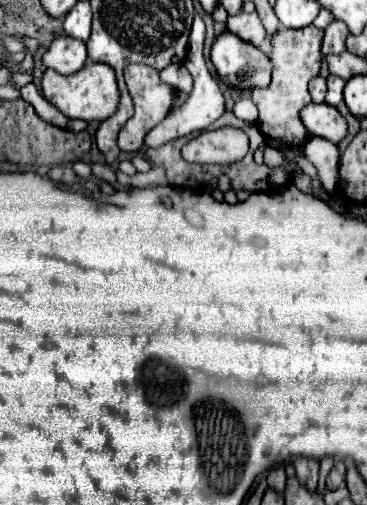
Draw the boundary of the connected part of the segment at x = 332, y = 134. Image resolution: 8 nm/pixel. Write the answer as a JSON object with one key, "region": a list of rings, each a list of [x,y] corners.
{"region":[[[310,103],[300,113],[304,127],[318,137],[324,137],[332,143],[340,143],[346,137],[348,125],[346,119],[338,113],[336,107],[328,103]]]}

